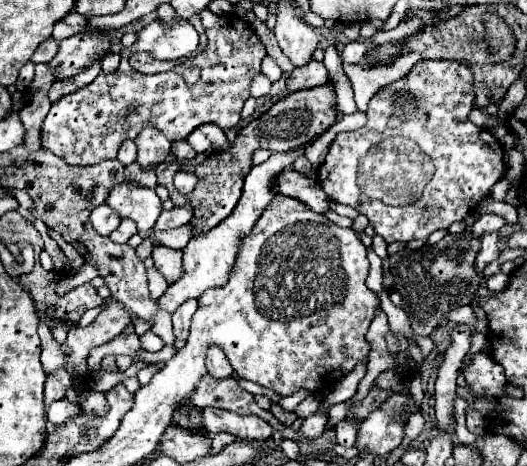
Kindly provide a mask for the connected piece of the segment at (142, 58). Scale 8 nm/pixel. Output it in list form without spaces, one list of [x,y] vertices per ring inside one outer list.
[[[134,53],[130,57],[130,65],[136,67],[140,73],[158,73],[158,71],[168,71],[178,63],[176,61],[158,61],[158,59],[152,59],[148,53]]]

